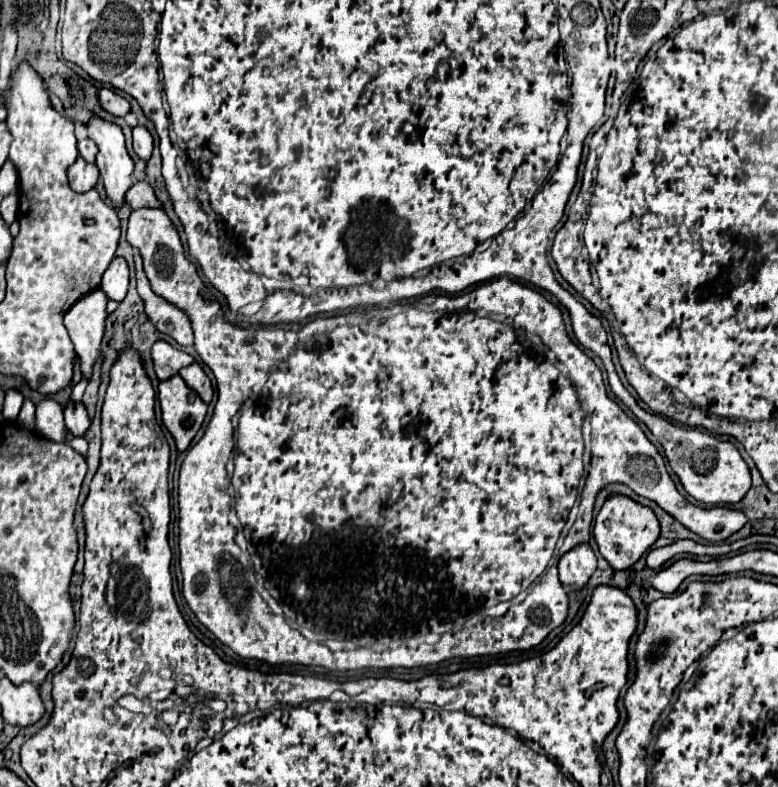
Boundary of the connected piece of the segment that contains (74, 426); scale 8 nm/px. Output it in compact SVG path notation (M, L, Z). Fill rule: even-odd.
M67 402L65 406L65 424L75 436L83 436L85 430L89 428L89 414L85 412L83 402Z

